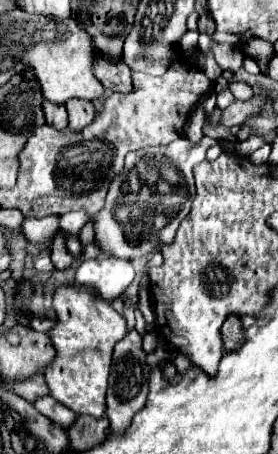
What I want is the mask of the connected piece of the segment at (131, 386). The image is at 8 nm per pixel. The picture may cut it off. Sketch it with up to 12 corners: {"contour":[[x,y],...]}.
{"contour":[[132,329],[114,347],[106,415],[124,433],[146,405],[142,335]]}

